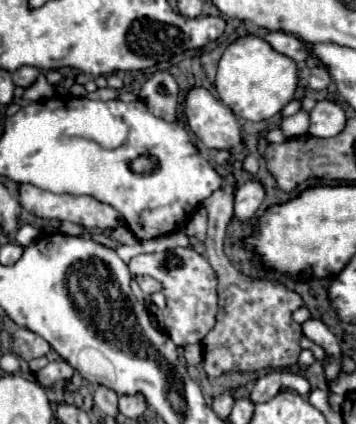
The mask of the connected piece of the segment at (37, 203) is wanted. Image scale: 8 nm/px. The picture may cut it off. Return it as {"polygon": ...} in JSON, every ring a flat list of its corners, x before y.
{"polygon":[[20,185,20,205,36,215,36,217,44,217,44,219,58,219,58,221,72,221,72,223,82,223,86,229,98,227,104,231,112,231,118,225,124,223,122,215,108,203,100,203,98,199,92,199,90,195,56,195,44,189,38,189,34,185]]}

